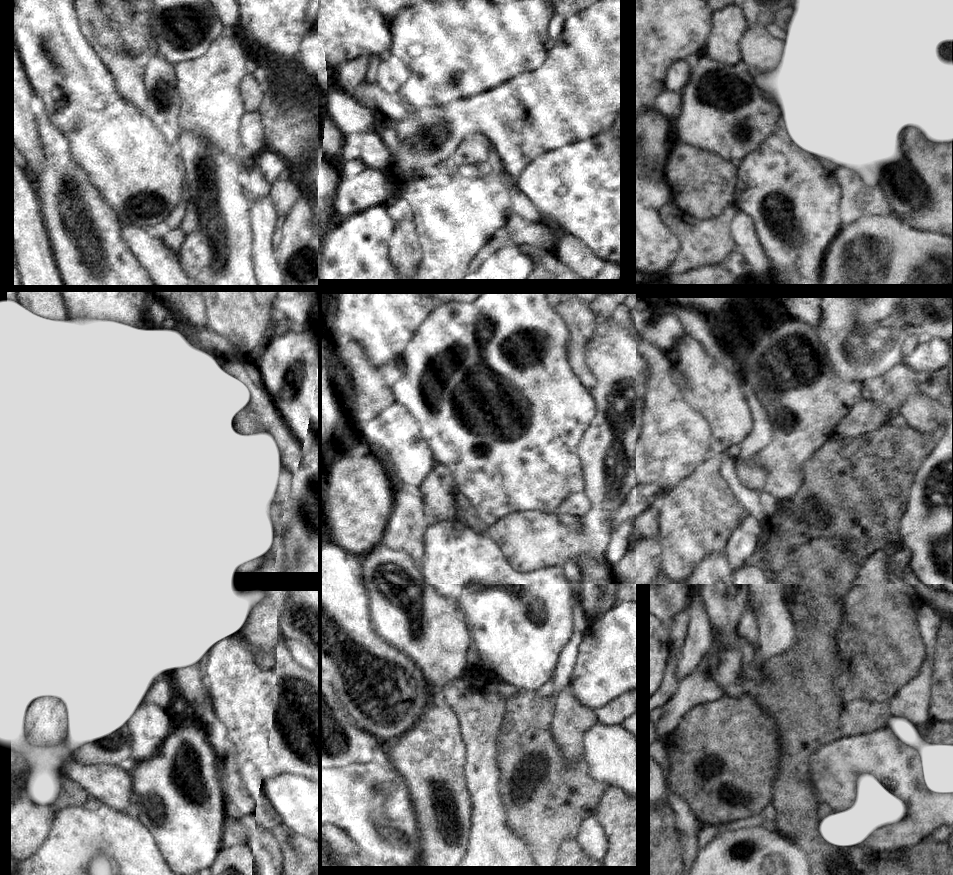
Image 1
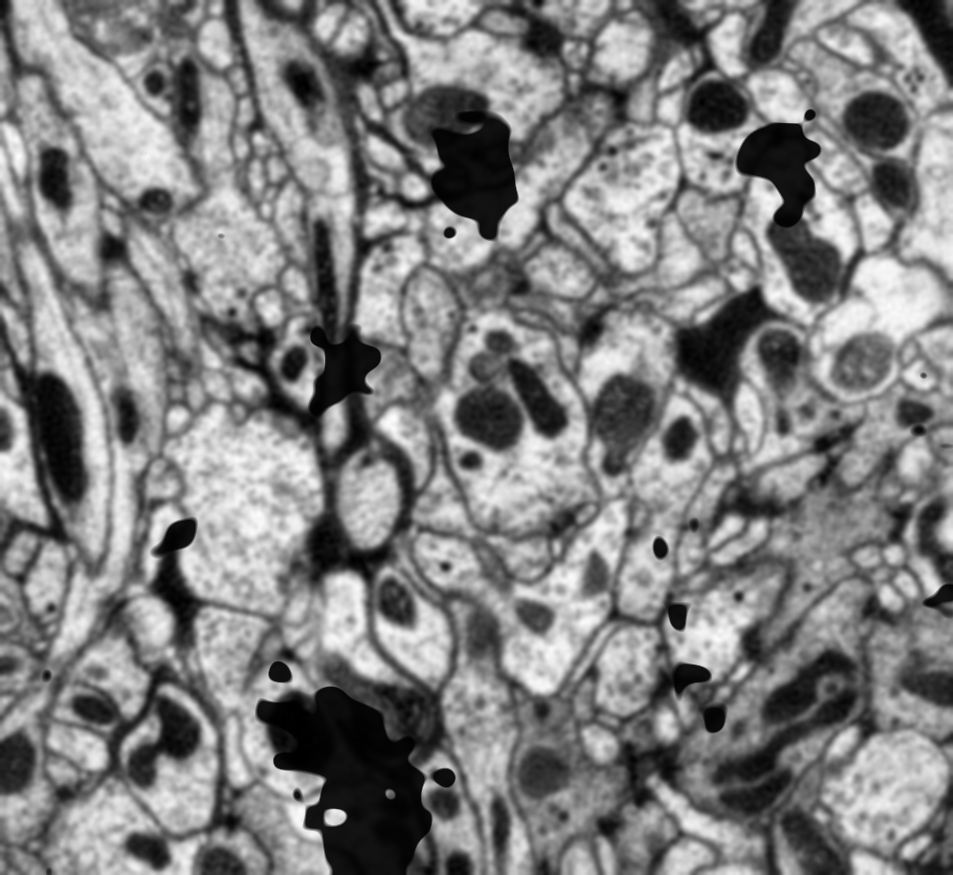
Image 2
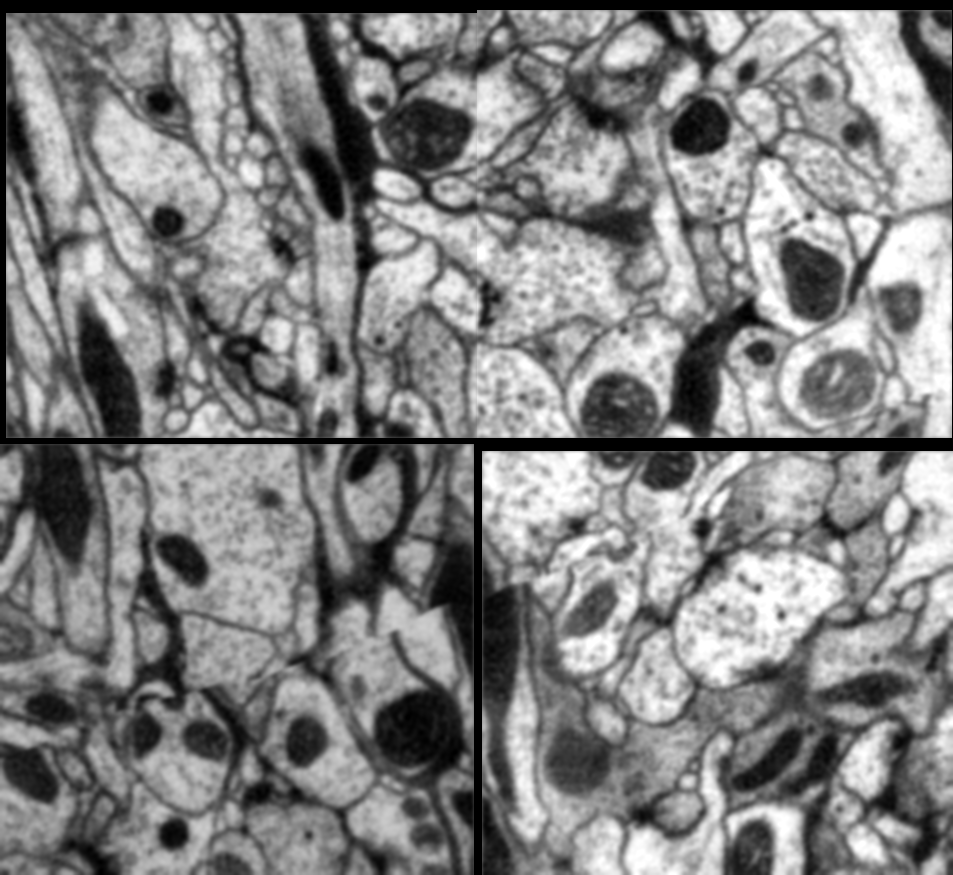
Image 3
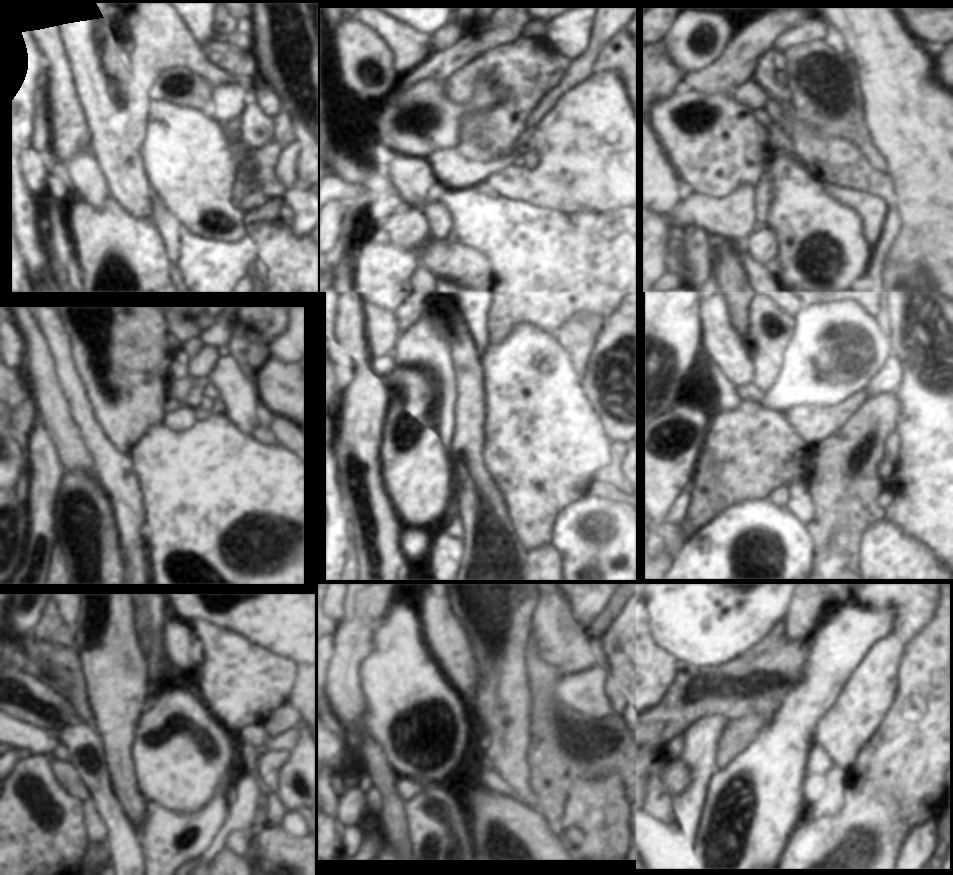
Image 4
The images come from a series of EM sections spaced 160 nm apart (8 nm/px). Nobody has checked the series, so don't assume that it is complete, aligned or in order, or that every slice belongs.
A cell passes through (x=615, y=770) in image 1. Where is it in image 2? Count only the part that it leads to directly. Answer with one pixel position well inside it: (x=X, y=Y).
(x=601, y=745)

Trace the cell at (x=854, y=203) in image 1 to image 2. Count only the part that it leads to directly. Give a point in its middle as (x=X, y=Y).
(x=878, y=228)

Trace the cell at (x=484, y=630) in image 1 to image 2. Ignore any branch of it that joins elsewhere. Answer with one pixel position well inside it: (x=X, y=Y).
(x=545, y=626)

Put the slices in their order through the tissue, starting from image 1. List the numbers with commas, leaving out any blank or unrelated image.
1, 2, 3, 4

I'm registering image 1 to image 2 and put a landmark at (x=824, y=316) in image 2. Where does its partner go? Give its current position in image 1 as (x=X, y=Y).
(x=824, y=308)

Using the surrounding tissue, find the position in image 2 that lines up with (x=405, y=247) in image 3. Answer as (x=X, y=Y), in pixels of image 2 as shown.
(x=410, y=231)

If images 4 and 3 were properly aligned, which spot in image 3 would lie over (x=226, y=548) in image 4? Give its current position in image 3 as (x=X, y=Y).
(x=218, y=531)

